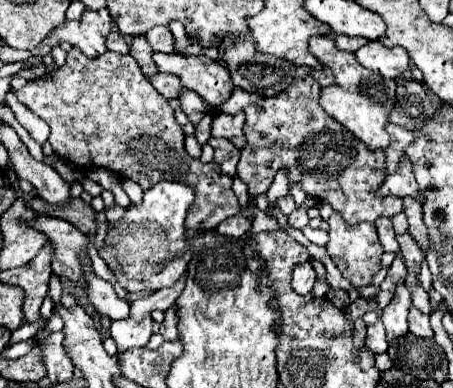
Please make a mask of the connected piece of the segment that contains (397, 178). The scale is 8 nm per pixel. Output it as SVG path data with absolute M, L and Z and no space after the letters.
M403 157L399 161L397 173L389 173L383 185L377 189L379 195L395 195L395 197L415 197L419 199L419 189L415 185L415 175L411 169L411 163Z

